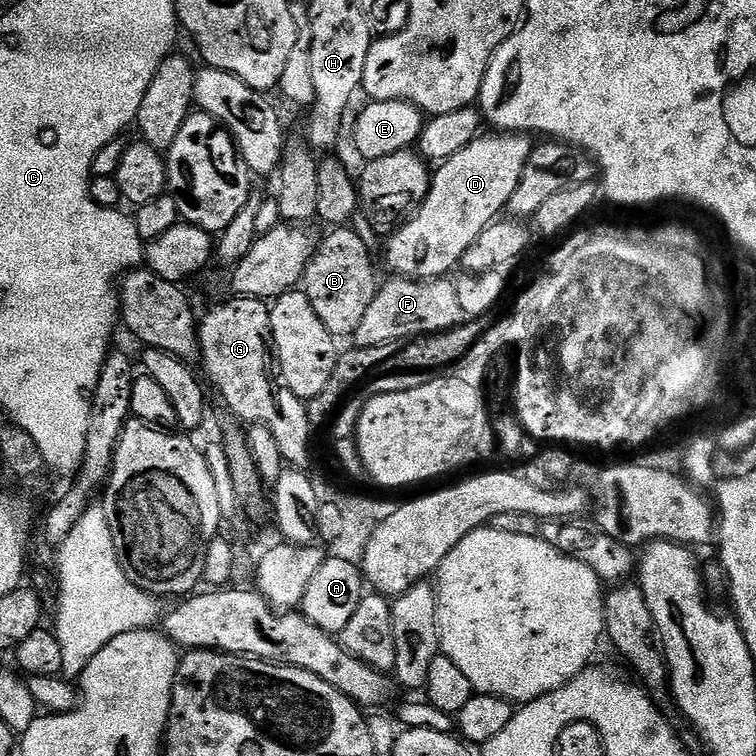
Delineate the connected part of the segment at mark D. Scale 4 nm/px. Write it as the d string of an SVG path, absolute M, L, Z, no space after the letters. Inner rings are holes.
M481 134L470 146L458 150L454 158L443 161L440 168L431 173L428 193L419 208L415 209L401 223L395 232L387 237L388 249L384 260L388 263L389 273L406 280L439 280L449 275L452 267L463 261L466 250L474 246L474 238L482 234L507 209L514 190L526 170L526 162L534 147L534 140L528 134Z

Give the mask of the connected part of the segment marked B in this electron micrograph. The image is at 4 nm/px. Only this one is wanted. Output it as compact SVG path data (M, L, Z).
M336 226L323 241L316 245L316 253L310 258L299 287L310 298L310 306L314 306L314 314L318 314L322 326L330 330L337 338L355 337L362 317L374 302L374 294L378 287L376 280L376 264L372 261L372 252L368 244L352 229L352 226Z

